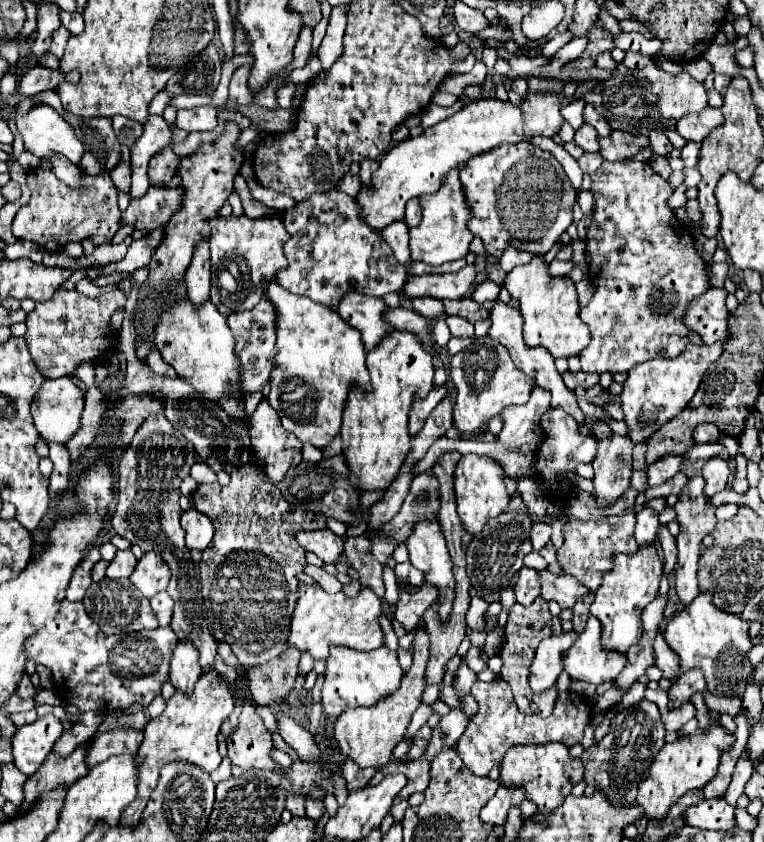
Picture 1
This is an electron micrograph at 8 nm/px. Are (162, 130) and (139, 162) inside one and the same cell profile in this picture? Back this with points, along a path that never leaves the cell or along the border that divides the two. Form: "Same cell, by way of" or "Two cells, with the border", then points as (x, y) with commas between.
Same cell, by way of (150, 148)

